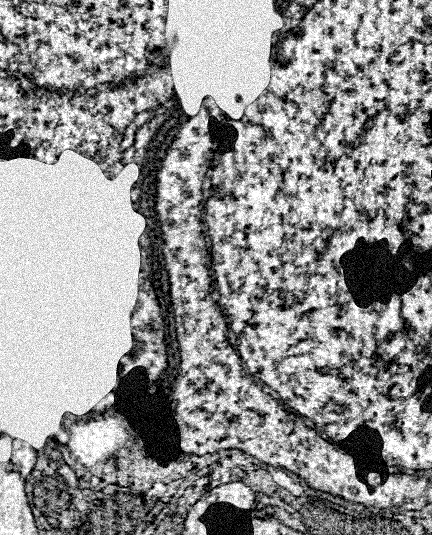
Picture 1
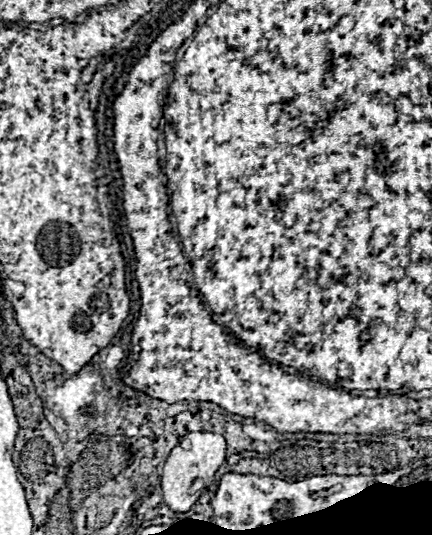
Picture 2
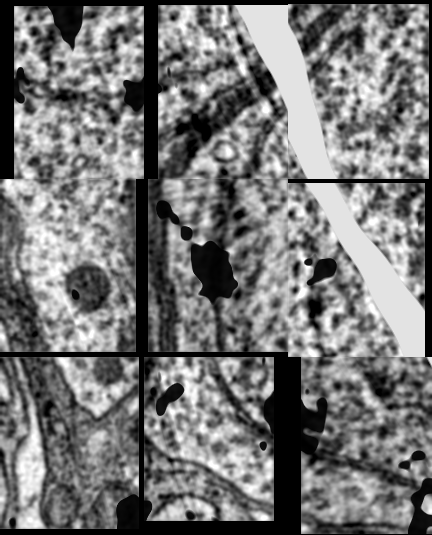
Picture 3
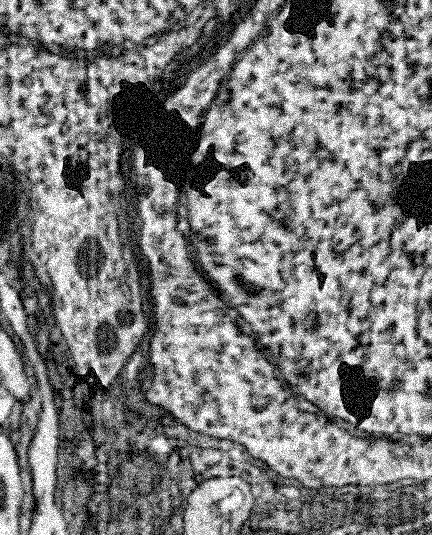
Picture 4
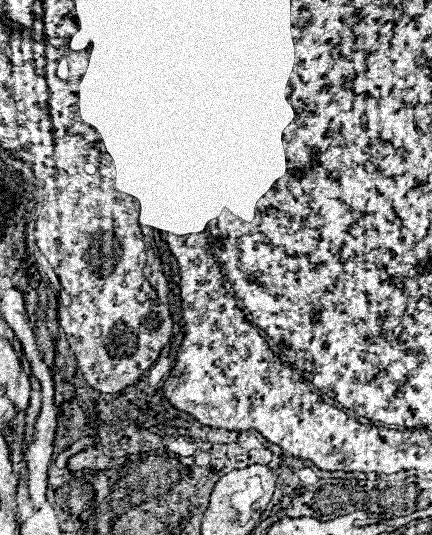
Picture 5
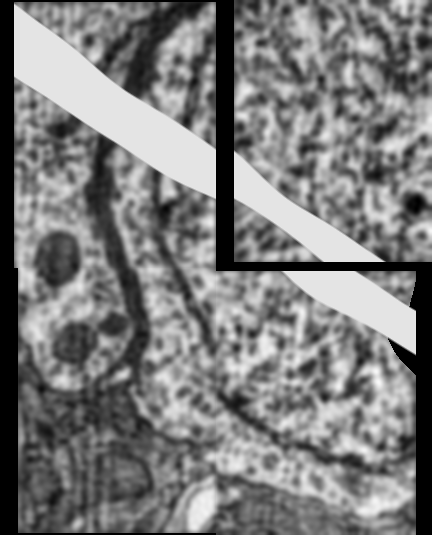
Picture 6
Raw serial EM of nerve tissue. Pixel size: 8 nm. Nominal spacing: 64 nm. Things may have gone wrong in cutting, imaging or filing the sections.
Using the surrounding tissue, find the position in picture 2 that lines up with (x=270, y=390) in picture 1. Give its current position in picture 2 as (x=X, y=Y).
(x=233, y=332)

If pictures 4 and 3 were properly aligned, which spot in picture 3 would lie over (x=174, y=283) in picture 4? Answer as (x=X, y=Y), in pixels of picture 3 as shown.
(x=193, y=320)

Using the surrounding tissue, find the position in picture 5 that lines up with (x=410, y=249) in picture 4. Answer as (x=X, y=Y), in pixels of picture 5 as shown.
(x=413, y=264)

